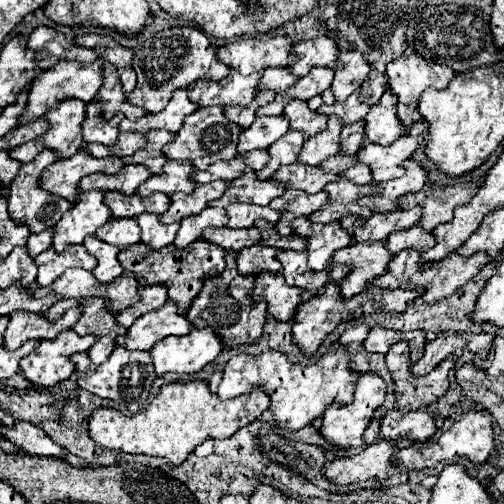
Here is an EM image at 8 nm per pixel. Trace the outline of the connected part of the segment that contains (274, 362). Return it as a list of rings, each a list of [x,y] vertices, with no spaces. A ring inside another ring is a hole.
[[[342,342],[330,344],[326,354],[322,354],[316,362],[308,366],[292,364],[288,356],[282,356],[282,352],[274,350],[254,356],[252,360],[248,354],[236,354],[224,366],[224,378],[218,386],[218,396],[226,400],[250,392],[254,386],[260,386],[272,400],[270,408],[274,410],[276,424],[280,428],[298,430],[310,424],[314,418],[322,416],[326,406],[330,406],[332,402],[350,404],[354,398],[356,376],[358,374],[350,368],[350,352]]]

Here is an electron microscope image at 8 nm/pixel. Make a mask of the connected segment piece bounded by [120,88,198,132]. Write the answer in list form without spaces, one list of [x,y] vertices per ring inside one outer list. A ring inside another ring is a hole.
[[[180,88],[178,92],[174,92],[170,98],[170,104],[158,114],[146,114],[146,116],[138,118],[136,122],[130,122],[124,118],[120,122],[120,130],[150,132],[156,128],[164,128],[170,132],[178,132],[178,128],[182,128],[182,124],[184,124],[184,118],[198,110],[198,104],[190,102],[186,92],[190,92],[190,88]]]

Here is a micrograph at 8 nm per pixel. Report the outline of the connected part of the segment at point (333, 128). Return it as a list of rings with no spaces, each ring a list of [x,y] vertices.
[[[338,116],[328,118],[328,126],[324,132],[318,132],[318,136],[310,136],[304,142],[304,148],[298,156],[298,162],[302,164],[320,164],[328,156],[334,156],[340,152],[340,132],[342,132],[342,120]]]

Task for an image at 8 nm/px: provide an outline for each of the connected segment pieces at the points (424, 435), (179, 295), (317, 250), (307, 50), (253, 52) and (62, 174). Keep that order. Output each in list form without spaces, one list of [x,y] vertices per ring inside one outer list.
[[[392,408],[384,414],[380,434],[384,440],[410,438],[414,442],[424,442],[436,432],[436,410],[422,408],[414,412],[402,412]]]
[[[196,240],[194,244],[190,244],[188,248],[176,248],[176,246],[166,246],[160,250],[150,250],[146,248],[146,244],[138,242],[132,244],[130,248],[120,250],[118,254],[120,264],[136,274],[136,280],[144,282],[142,286],[150,286],[150,284],[164,284],[168,286],[168,298],[174,300],[178,304],[178,310],[182,314],[188,312],[194,296],[198,296],[204,278],[206,276],[216,276],[224,270],[224,252],[222,248],[218,248],[216,244],[210,244],[208,240]]]
[[[300,216],[300,218],[292,220],[292,228],[296,234],[302,234],[308,238],[308,254],[310,254],[308,266],[316,272],[328,268],[328,262],[330,262],[334,250],[352,244],[350,232],[346,232],[340,226],[340,222],[314,224],[308,220],[308,216]]]
[[[316,36],[312,40],[302,40],[294,46],[296,62],[292,72],[296,76],[306,76],[312,66],[330,66],[338,68],[338,44],[330,36]]]
[[[290,36],[234,40],[218,48],[218,60],[240,74],[252,74],[268,66],[290,66],[290,60],[294,60],[292,46]]]
[[[80,148],[74,156],[70,158],[62,158],[54,164],[50,164],[50,168],[46,168],[44,176],[42,176],[42,188],[64,196],[70,202],[76,202],[80,192],[78,192],[78,184],[82,180],[82,176],[90,176],[94,172],[106,172],[106,174],[116,174],[124,168],[122,158],[94,158],[90,154],[84,152],[84,148]]]

